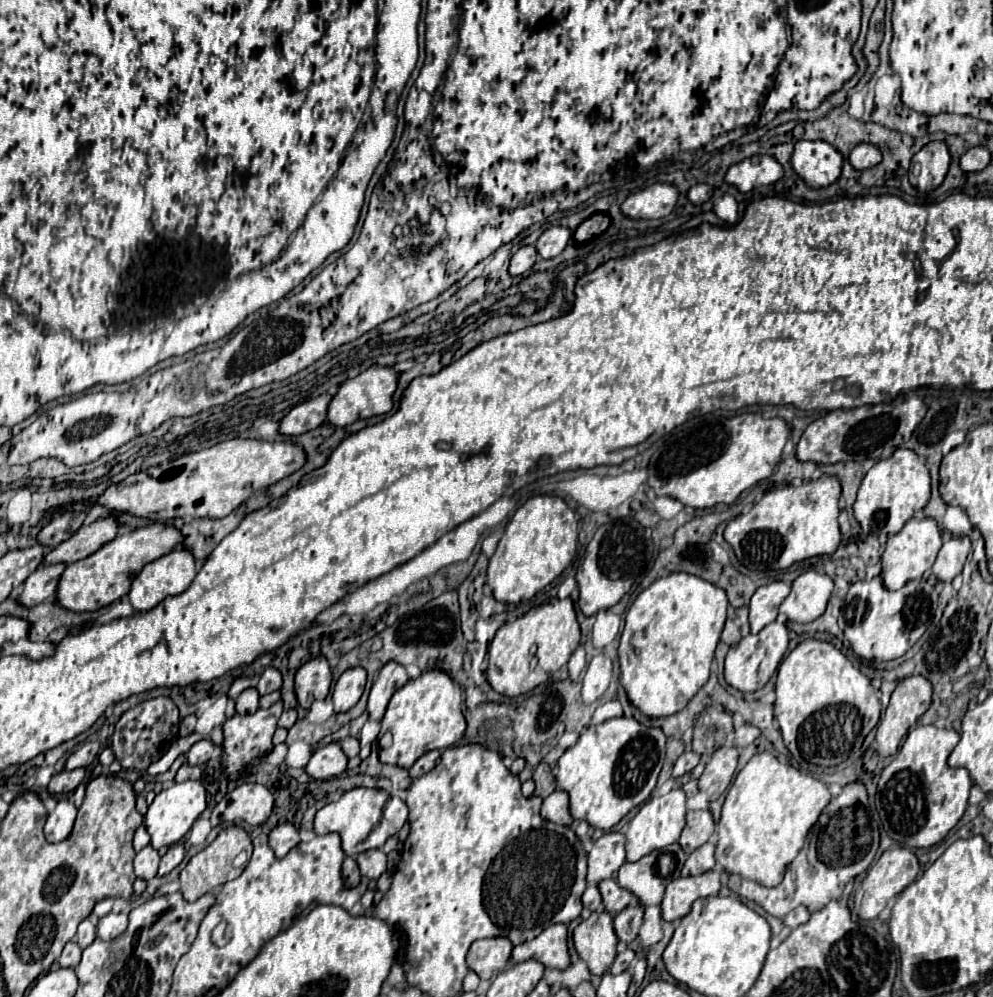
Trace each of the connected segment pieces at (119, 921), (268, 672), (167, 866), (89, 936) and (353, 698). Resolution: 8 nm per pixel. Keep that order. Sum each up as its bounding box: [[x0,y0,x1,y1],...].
[[97,913,127,941],[257,667,281,695],[159,841,185,875],[77,919,95,949],[333,667,367,713]]

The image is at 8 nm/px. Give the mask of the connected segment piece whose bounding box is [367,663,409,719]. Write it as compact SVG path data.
M385 663L383 669L379 671L373 687L371 687L371 693L369 693L369 703L367 703L369 717L371 719L381 719L385 709L387 709L387 703L389 703L391 695L399 687L403 687L407 681L409 681L409 675L407 675L403 665Z

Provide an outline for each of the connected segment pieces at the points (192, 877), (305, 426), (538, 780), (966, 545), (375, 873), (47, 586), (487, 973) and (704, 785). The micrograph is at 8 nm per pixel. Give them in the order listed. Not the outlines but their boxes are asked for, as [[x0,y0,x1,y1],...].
[[179,827,251,901],[279,395,331,435],[533,763,557,797],[933,537,971,581],[357,849,387,879],[17,563,65,607],[467,937,511,979],[699,745,739,799]]

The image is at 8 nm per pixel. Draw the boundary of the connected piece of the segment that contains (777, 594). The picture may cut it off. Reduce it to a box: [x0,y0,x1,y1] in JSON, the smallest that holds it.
[749,581,791,633]

